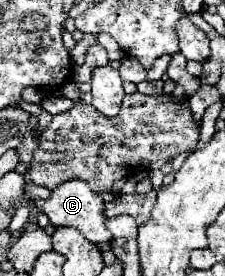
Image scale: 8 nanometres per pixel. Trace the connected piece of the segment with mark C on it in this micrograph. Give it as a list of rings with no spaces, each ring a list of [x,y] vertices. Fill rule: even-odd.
[[[77,179],[67,181],[59,189],[55,189],[49,199],[35,199],[35,205],[39,211],[43,211],[51,219],[51,225],[73,227],[73,229],[81,231],[87,239],[91,239],[91,243],[109,243],[113,239],[111,231],[107,229],[105,203],[103,203],[101,195],[93,193],[91,187],[87,187],[87,183],[83,183],[83,181],[77,181]]]

